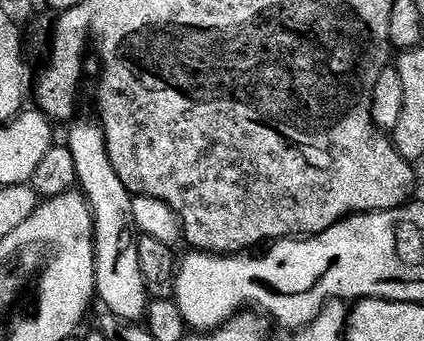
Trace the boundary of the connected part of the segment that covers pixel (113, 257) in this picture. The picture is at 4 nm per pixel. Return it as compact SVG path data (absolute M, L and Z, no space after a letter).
M75 121L69 127L71 130L68 145L72 152L72 160L76 160L80 192L85 196L86 203L90 205L94 215L94 293L97 301L99 303L102 301L110 309L107 311L113 317L127 324L138 324L145 319L146 308L150 305L152 299L144 284L144 272L140 272L138 238L136 237L136 227L132 216L134 198L128 192L128 188L124 188L120 176L116 176L116 168L112 168L112 160L106 151L106 137L101 125L97 121L77 122Z

